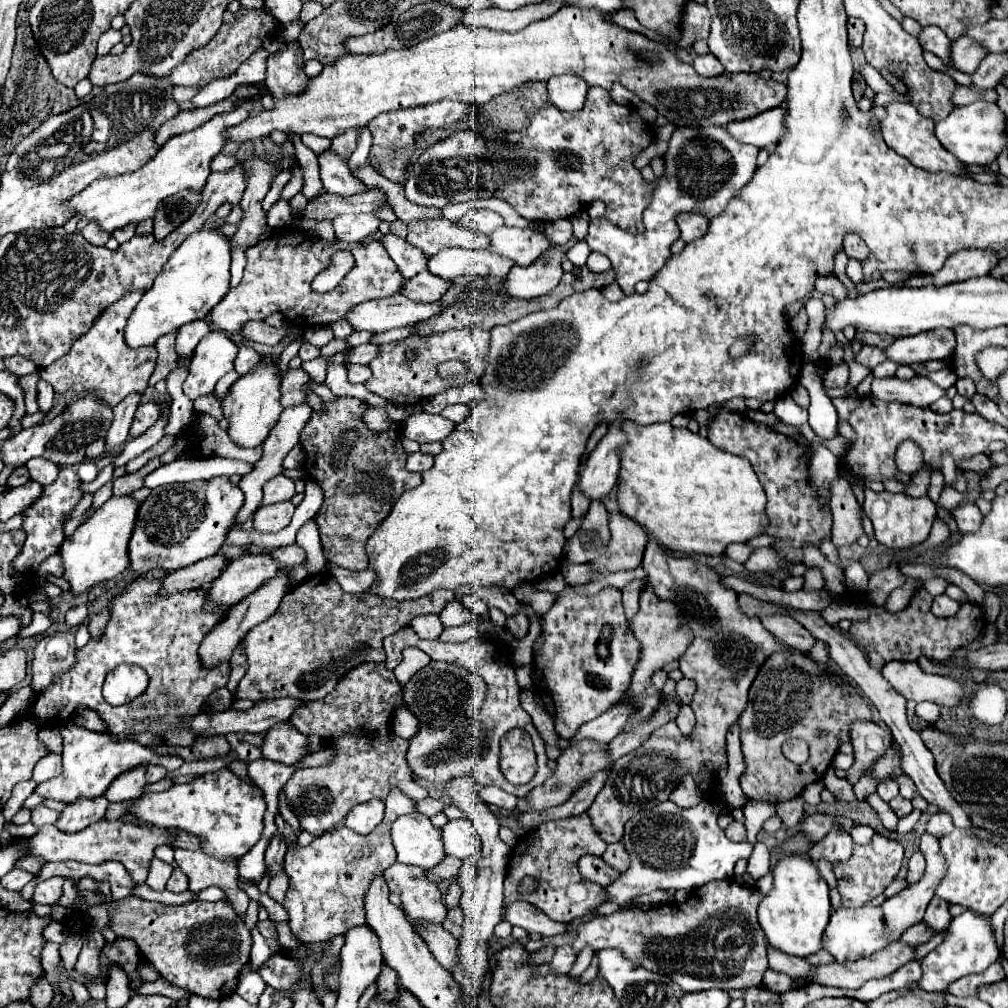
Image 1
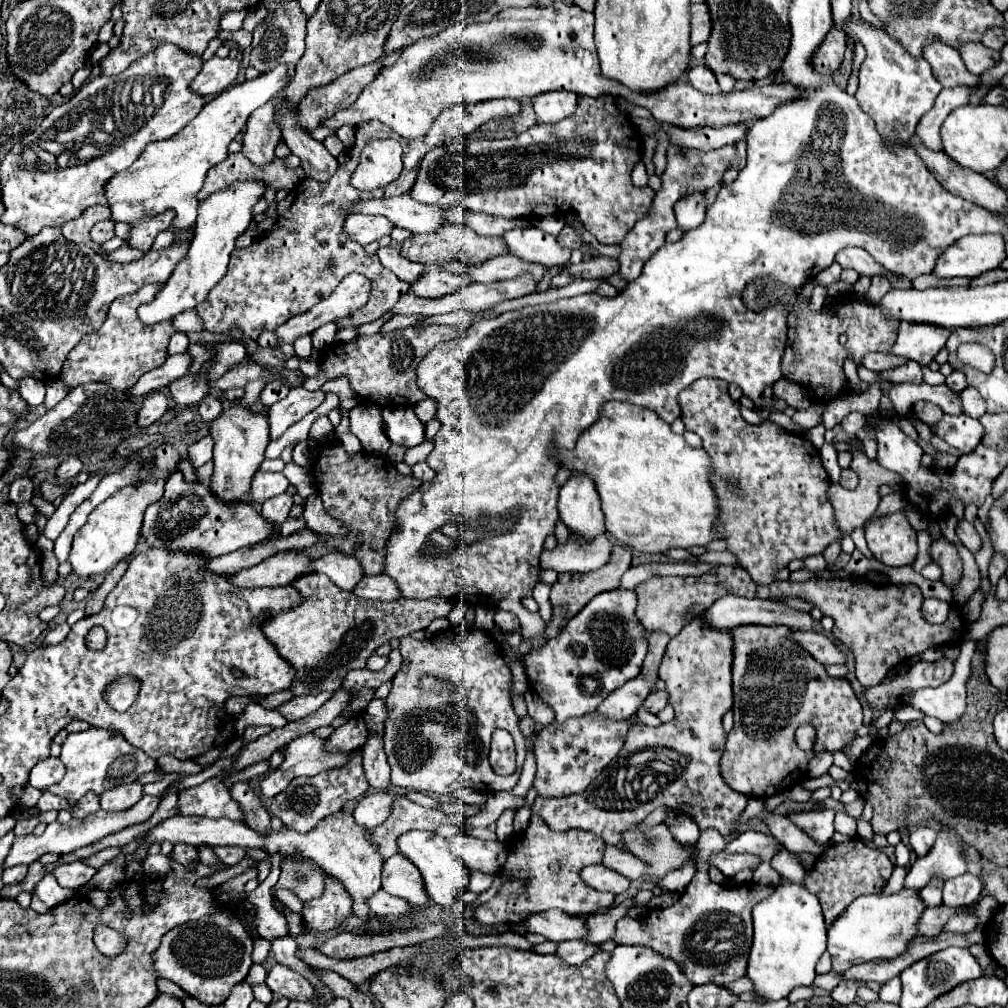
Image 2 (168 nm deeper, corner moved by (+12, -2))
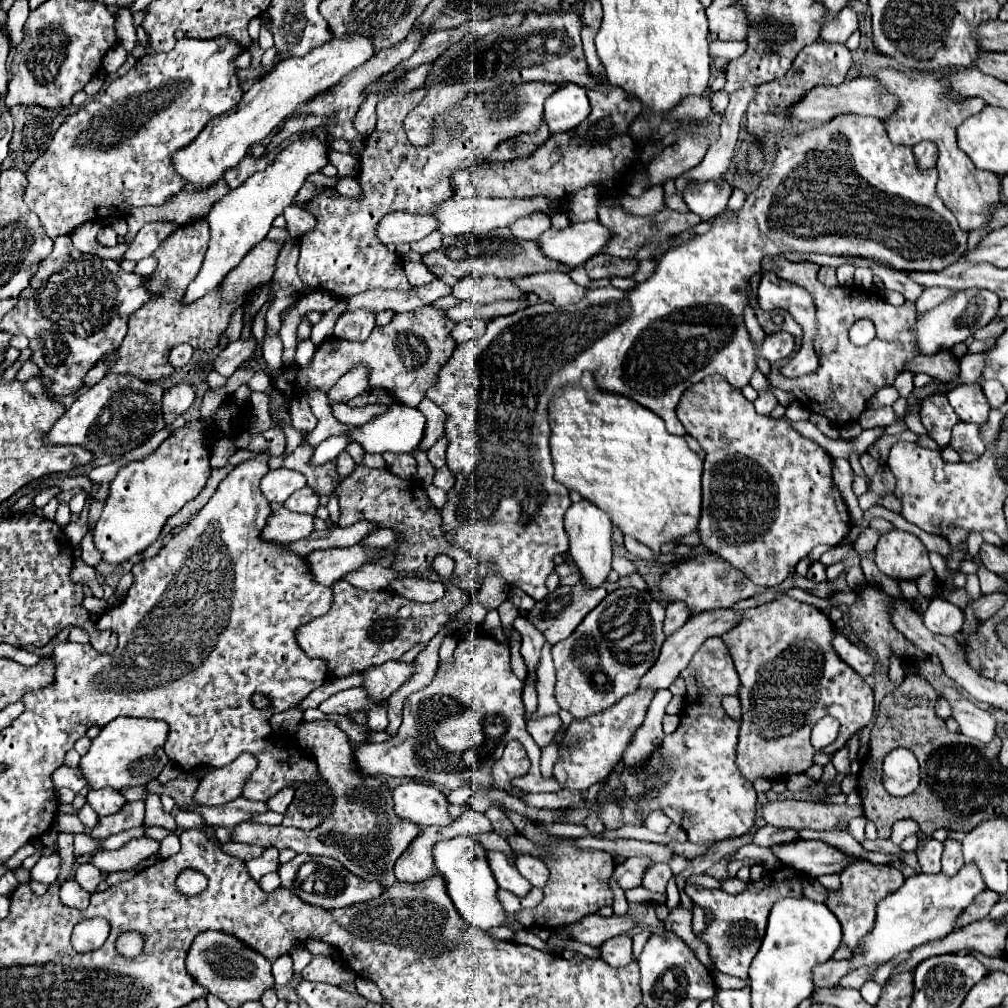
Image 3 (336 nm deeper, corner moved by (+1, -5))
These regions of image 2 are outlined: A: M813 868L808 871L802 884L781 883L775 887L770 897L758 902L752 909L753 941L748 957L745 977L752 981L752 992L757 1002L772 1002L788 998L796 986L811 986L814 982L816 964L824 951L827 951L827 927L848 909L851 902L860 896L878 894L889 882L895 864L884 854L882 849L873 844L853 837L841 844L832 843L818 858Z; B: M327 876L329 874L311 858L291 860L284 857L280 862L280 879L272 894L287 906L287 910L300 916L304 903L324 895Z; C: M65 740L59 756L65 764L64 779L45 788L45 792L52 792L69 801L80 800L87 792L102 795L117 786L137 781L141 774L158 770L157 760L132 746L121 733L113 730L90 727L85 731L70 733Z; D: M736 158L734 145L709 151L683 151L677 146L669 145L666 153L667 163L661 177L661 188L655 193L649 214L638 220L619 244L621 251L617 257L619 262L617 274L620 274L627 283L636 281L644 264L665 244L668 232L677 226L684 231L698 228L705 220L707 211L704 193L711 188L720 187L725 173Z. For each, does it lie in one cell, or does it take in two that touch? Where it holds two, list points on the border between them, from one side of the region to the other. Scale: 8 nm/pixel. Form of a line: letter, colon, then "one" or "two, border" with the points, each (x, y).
A: two, border (801, 884), (819, 901), (826, 927)
B: two, border (273, 891), (275, 889), (288, 889), (304, 902)
C: one
D: two, border (703, 193), (689, 193), (673, 206), (677, 225)

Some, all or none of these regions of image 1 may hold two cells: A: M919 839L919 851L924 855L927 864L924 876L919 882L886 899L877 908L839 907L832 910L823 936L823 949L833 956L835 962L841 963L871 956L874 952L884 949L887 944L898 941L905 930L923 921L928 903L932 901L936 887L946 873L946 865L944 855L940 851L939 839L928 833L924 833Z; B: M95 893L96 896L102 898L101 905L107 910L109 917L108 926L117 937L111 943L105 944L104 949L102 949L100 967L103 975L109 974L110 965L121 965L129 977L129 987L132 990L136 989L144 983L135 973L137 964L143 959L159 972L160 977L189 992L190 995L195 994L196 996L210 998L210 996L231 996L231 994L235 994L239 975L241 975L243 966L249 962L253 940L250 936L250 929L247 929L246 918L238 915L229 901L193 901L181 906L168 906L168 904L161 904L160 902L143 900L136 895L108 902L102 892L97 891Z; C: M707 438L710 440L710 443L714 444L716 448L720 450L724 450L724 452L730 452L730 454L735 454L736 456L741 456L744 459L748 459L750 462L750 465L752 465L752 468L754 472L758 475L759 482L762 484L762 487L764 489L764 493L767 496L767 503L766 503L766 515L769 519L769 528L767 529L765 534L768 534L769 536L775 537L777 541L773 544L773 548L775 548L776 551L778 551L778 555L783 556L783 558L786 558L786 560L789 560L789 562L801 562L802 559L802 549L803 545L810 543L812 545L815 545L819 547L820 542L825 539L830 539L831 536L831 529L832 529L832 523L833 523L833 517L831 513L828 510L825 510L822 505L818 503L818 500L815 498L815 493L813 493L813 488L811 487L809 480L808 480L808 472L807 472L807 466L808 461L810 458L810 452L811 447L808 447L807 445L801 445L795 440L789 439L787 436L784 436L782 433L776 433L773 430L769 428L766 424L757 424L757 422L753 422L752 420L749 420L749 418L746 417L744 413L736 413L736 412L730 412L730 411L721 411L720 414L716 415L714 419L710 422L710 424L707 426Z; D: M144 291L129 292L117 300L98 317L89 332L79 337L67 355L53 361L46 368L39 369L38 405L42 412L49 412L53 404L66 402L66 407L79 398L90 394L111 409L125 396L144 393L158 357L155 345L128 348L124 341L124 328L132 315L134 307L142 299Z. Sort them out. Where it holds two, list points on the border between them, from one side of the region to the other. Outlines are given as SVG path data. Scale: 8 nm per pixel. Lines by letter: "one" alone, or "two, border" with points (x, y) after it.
A: two, border (879, 907), (882, 914), (882, 938), (887, 943)
B: two, border (117, 938), (129, 938), (135, 944), (141, 958)
C: one
D: two, border (41, 379), (44, 379), (53, 387), (52, 401), (54, 403)

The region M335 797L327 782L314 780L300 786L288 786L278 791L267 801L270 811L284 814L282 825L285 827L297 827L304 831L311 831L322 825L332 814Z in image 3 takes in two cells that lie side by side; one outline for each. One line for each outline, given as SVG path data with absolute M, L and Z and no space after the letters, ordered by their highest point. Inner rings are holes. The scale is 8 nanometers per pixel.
M314 780L295 787L294 799L286 809L282 825L311 831L332 814L335 797L327 782Z
M288 786L278 791L267 801L270 811L275 811L280 814L285 814L286 809L289 807L292 799L294 799L294 786Z

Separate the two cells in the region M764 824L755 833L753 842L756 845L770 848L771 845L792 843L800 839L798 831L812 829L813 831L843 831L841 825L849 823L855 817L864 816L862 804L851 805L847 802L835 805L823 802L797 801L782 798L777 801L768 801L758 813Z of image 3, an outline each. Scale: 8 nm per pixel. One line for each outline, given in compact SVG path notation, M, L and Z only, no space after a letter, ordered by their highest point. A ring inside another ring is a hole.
M782 798L777 801L768 801L758 813L766 826L776 828L790 828L801 831L801 829L812 829L813 831L843 831L841 825L849 823L855 817L864 816L862 804L851 805L847 802L835 805L823 802L797 801L795 799Z
M761 824L760 828L754 835L753 842L758 846L760 845L770 848L771 845L797 841L800 839L799 833L797 832L796 829L776 828Z

